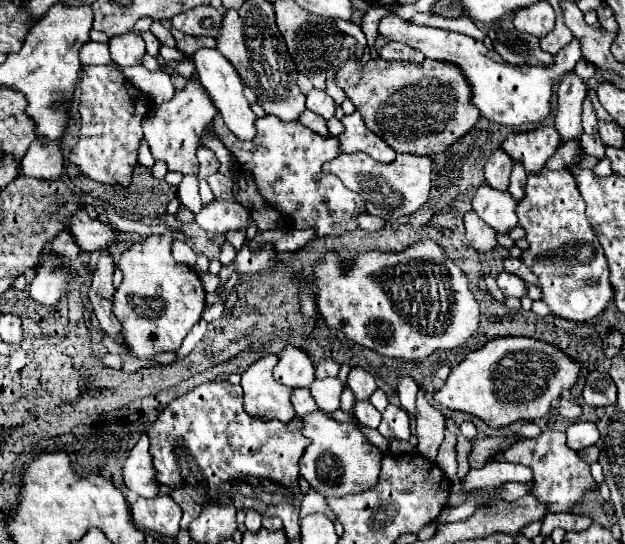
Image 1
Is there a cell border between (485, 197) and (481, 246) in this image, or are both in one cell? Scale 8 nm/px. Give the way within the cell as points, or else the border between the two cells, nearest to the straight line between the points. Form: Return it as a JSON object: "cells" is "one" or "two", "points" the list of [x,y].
{"cells":"two","points":[[473,211],[476,212],[476,214],[486,224],[488,224],[490,228],[493,228],[494,232],[496,232],[497,235]]}

